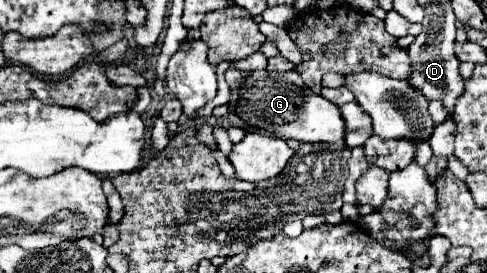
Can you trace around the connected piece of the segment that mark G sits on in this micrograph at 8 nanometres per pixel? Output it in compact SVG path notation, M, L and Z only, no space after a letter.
M296 69L284 73L254 71L242 85L244 115L240 115L248 125L264 129L270 135L282 139L296 139L300 143L338 143L344 145L344 119L340 107L324 99L322 95L308 89Z

